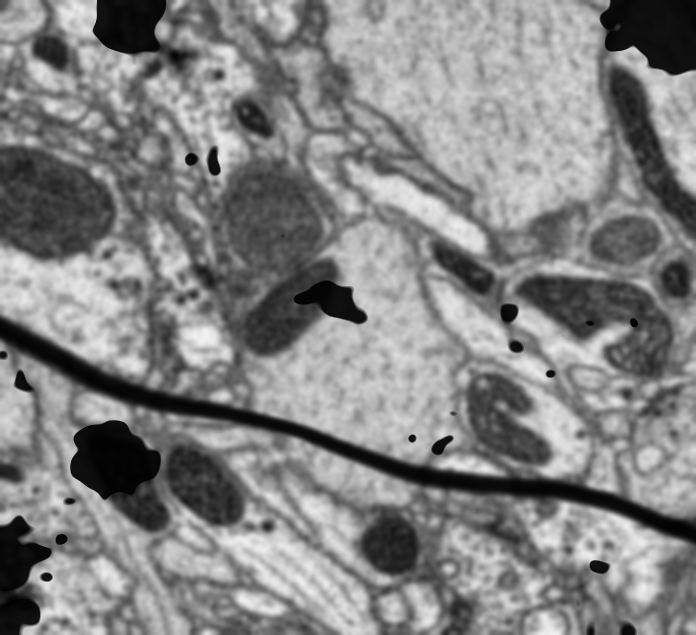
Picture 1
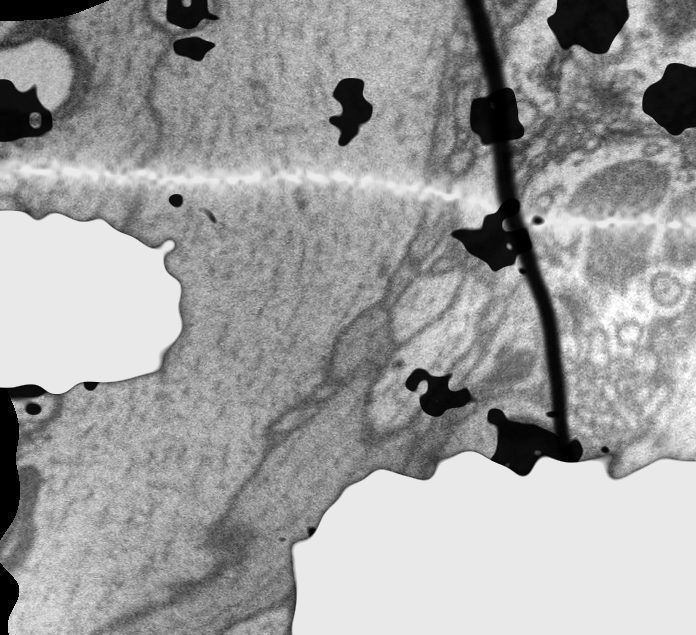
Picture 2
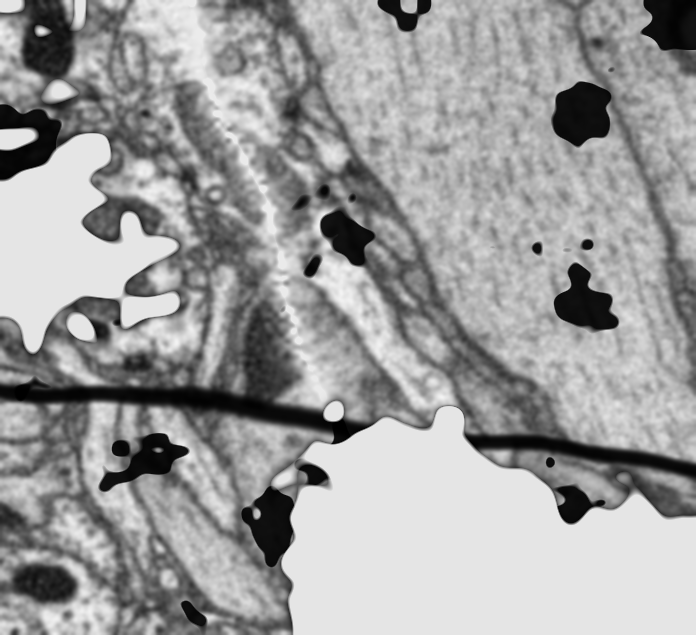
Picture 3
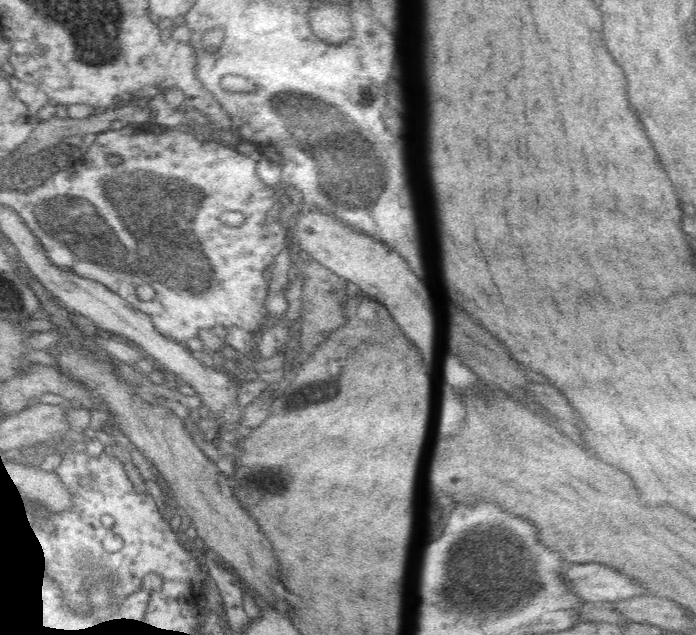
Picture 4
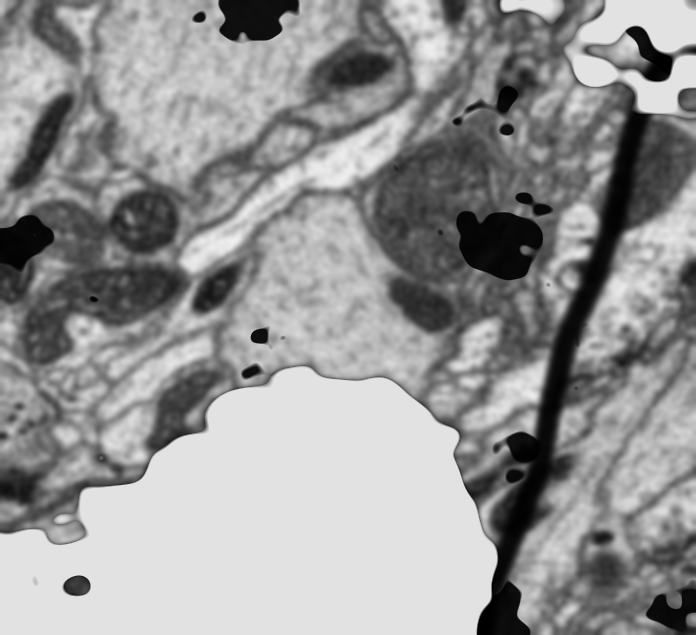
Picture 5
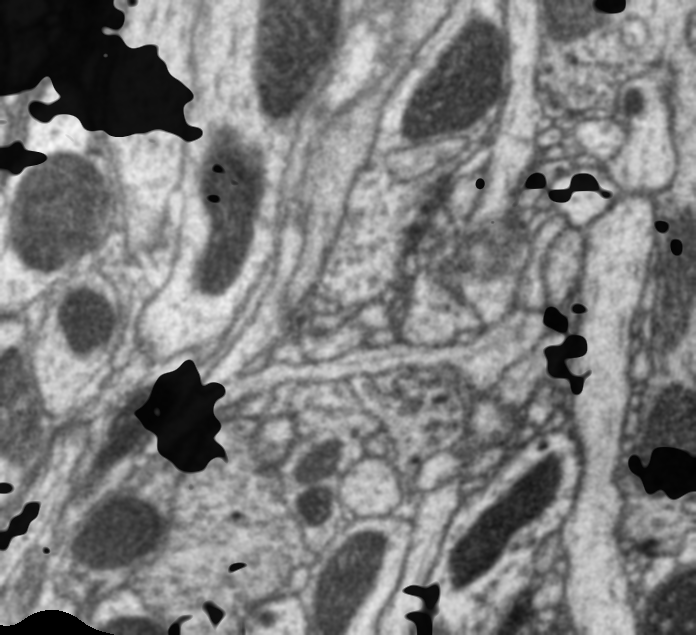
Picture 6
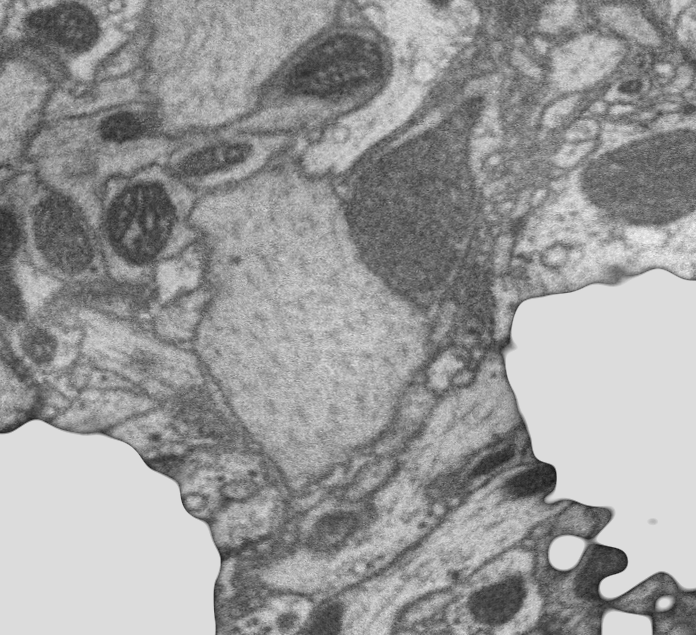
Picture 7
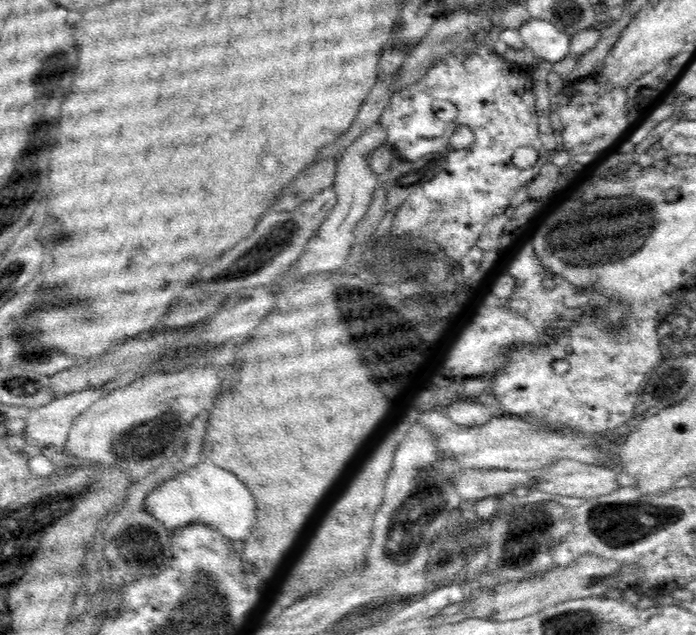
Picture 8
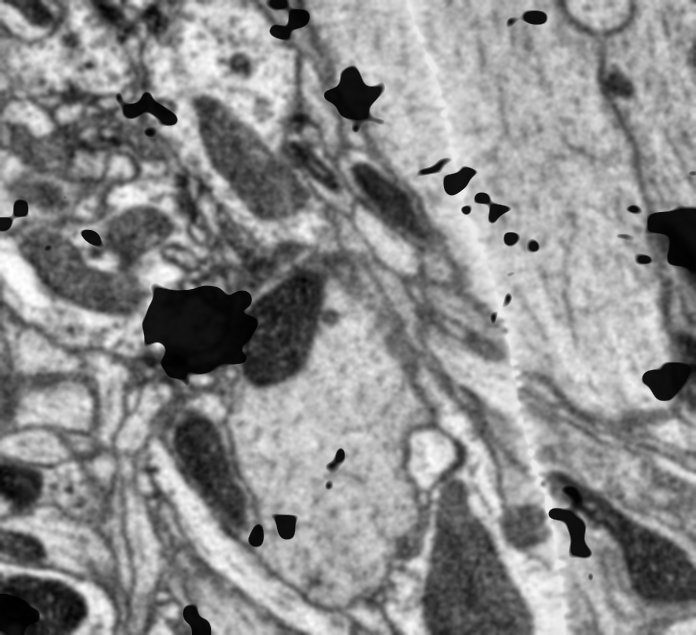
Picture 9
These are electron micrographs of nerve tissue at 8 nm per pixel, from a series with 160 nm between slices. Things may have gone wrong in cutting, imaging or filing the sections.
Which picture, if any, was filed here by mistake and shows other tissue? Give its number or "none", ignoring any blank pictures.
6

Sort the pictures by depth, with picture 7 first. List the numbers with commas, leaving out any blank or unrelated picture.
7, 5, 1, 8, 9, 3, 4, 2

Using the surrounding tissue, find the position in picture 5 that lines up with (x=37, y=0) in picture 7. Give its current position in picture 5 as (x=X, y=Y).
(x=27, y=9)

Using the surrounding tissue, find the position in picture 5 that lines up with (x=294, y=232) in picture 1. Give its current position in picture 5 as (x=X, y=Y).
(x=411, y=220)

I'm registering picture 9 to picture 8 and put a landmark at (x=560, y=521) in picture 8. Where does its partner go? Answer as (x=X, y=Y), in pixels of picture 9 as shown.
(x=77, y=491)

